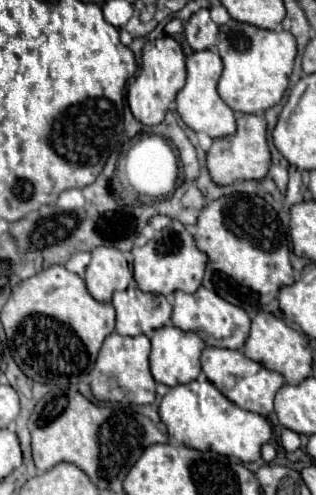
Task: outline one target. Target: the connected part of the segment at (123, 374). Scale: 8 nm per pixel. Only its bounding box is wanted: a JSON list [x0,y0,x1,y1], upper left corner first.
[91,332,155,404]

